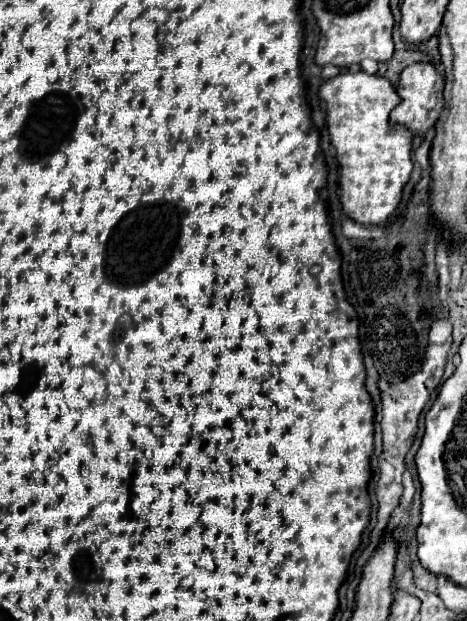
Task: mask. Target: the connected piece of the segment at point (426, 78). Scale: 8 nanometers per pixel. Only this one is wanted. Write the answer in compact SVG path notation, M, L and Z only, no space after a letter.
M416 62L406 66L400 74L400 84L398 84L398 96L402 98L402 102L392 112L390 120L394 124L404 124L414 134L424 134L428 128L434 126L434 122L440 118L444 110L444 84L446 84L444 74L432 62Z

